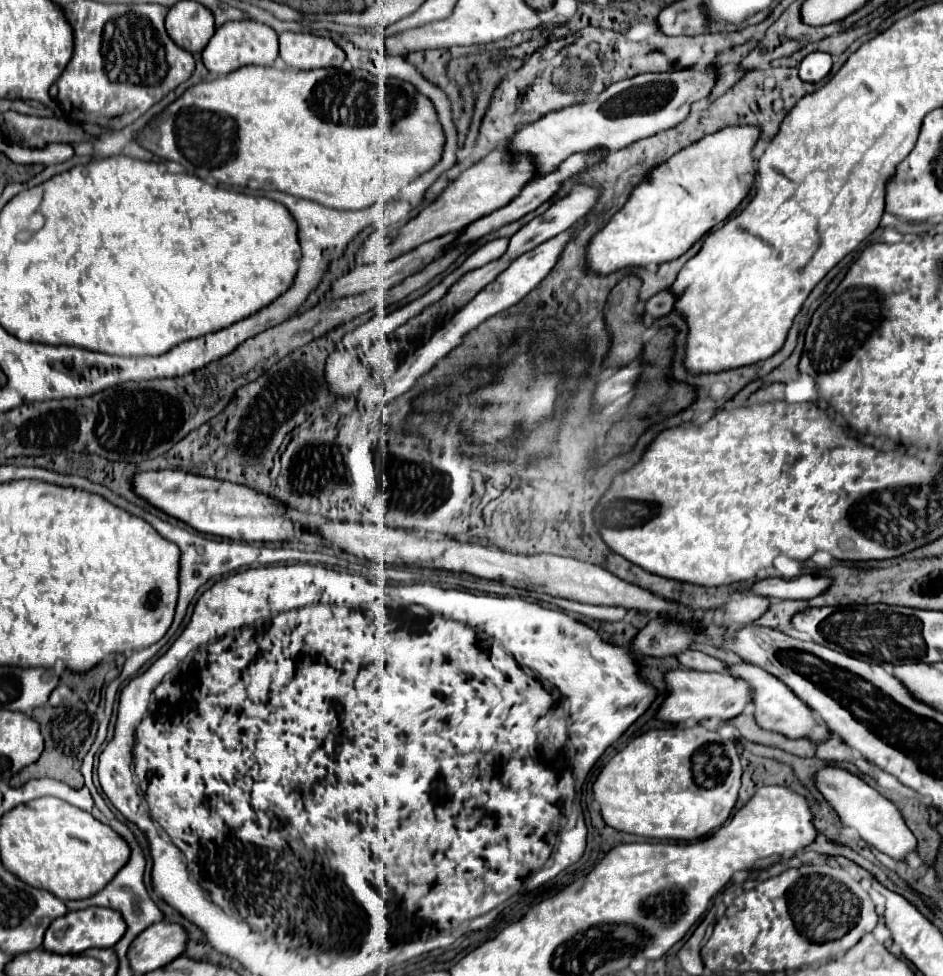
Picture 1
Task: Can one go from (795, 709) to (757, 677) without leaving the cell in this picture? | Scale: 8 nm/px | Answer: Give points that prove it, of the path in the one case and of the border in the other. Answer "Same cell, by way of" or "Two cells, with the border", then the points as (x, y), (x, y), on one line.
Same cell, by way of (776, 691)

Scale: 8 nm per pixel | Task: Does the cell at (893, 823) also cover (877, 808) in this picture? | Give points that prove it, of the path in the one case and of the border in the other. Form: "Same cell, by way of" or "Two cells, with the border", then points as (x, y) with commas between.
Same cell, by way of (886, 817)

